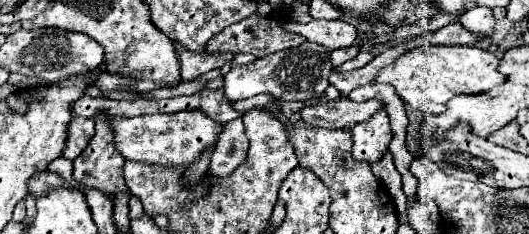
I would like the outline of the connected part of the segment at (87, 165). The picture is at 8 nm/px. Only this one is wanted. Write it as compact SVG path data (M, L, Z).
M104 113L96 115L96 135L92 137L92 141L88 143L88 147L82 151L82 155L78 155L74 159L74 179L82 185L100 189L108 195L116 193L116 191L128 191L126 183L124 183L124 157L114 149L114 133L110 133L110 125L106 123Z

